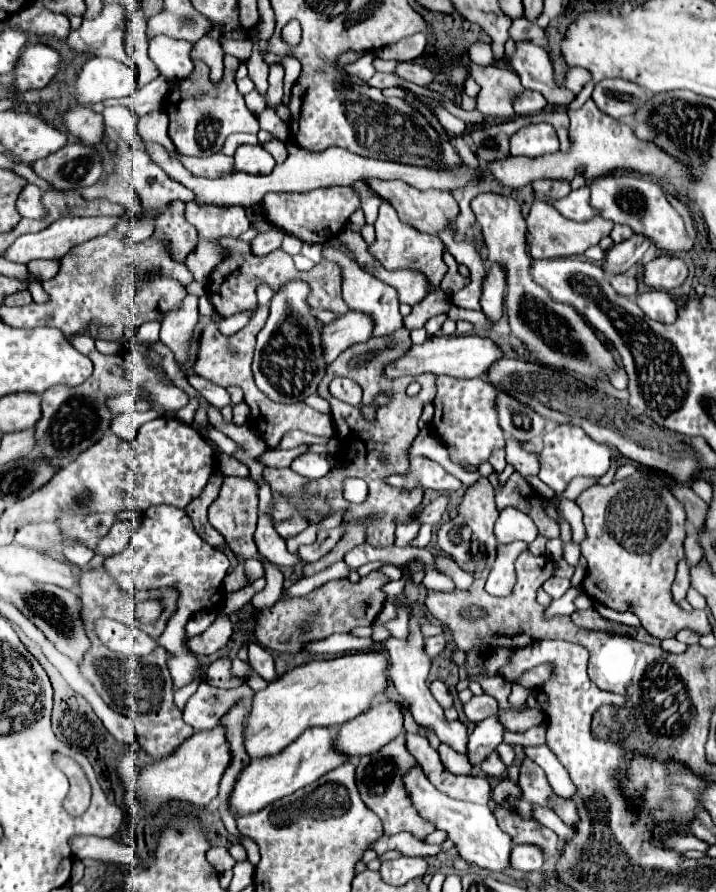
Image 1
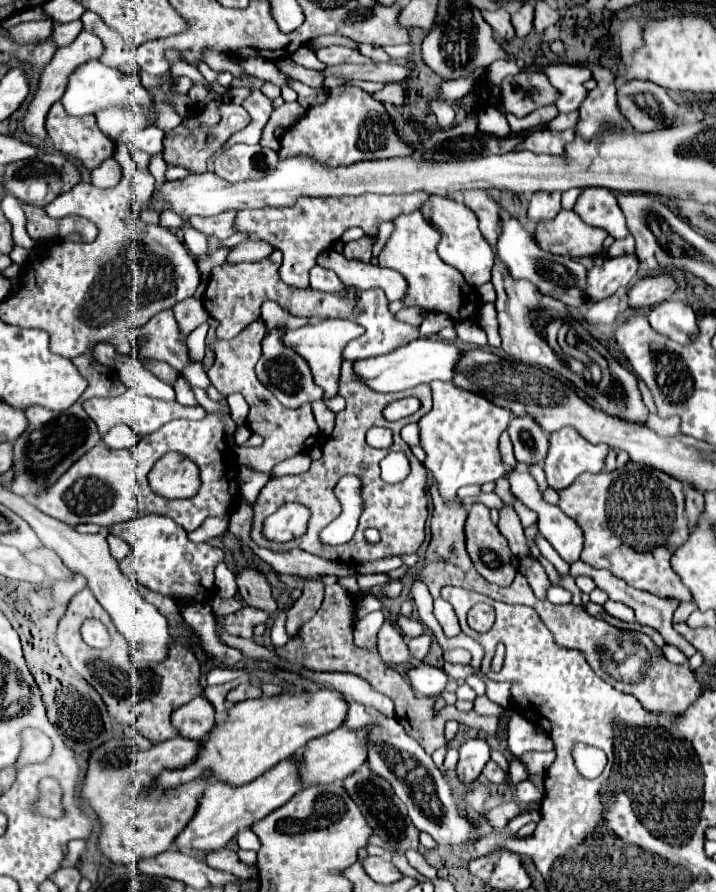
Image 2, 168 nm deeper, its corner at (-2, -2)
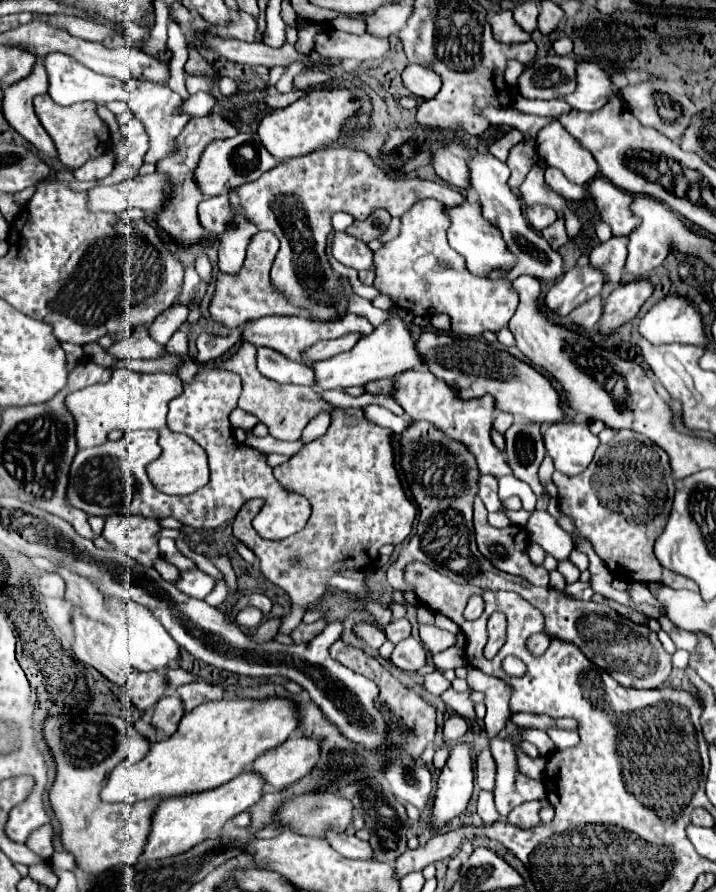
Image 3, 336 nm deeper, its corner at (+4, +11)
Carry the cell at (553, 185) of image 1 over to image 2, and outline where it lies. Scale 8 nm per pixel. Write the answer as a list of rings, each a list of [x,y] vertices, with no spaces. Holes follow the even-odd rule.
[[[533,193],[531,201],[529,201],[529,219],[533,223],[539,221],[549,221],[553,219],[557,213],[561,211],[561,193]]]

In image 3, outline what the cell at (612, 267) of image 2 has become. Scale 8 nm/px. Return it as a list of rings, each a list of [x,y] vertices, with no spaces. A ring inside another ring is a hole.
[[[591,264],[575,266],[569,272],[565,272],[561,282],[551,286],[551,290],[545,296],[545,304],[557,314],[567,316],[585,300],[601,294],[605,282],[607,282],[605,272],[593,268]]]

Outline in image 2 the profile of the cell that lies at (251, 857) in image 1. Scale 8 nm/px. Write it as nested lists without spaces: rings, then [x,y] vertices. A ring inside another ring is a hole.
[[[245,829],[237,835],[237,845],[239,845],[239,849],[253,849],[253,851],[257,851],[261,847],[259,837],[251,829]]]

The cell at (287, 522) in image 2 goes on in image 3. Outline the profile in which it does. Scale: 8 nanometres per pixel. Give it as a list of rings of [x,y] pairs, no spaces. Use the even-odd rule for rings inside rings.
[[[199,366],[199,374],[191,384],[185,384],[185,392],[177,398],[171,400],[169,404],[169,414],[167,414],[167,428],[173,432],[181,432],[187,434],[189,438],[193,438],[209,456],[209,470],[211,470],[211,478],[209,484],[205,484],[201,490],[189,494],[189,496],[167,496],[163,492],[157,492],[151,484],[151,480],[145,474],[145,466],[149,462],[153,462],[161,448],[157,444],[159,434],[151,432],[151,430],[135,430],[135,432],[127,432],[121,440],[117,442],[105,442],[101,446],[93,446],[93,448],[83,448],[77,450],[73,462],[71,462],[71,470],[69,470],[69,484],[67,484],[67,504],[75,506],[91,516],[111,516],[111,514],[143,514],[143,516],[151,516],[151,518],[167,518],[173,516],[175,520],[193,526],[193,528],[219,528],[225,522],[231,522],[239,508],[251,500],[251,498],[261,498],[265,504],[260,512],[254,517],[252,525],[257,533],[265,539],[283,540],[295,532],[299,532],[309,516],[311,516],[311,504],[305,496],[291,492],[287,488],[283,488],[275,476],[271,474],[271,468],[265,462],[265,454],[261,454],[259,450],[253,450],[251,446],[243,444],[243,448],[237,442],[237,448],[233,446],[233,432],[229,428],[229,412],[237,406],[237,398],[241,394],[241,378],[239,374],[233,372],[225,372],[219,368],[207,368],[207,366]]]

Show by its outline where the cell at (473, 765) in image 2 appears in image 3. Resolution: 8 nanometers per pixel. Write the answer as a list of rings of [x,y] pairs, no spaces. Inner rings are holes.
[[[467,742],[455,744],[437,782],[433,826],[449,822],[465,810],[473,792],[473,780],[473,748]]]

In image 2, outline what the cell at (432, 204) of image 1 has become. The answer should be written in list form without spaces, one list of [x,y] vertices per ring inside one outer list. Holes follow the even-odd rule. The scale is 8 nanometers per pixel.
[[[431,195],[431,199],[423,205],[421,213],[443,235],[437,251],[445,263],[459,269],[463,273],[465,281],[473,287],[481,287],[483,283],[491,281],[491,269],[495,265],[495,253],[493,253],[493,247],[487,243],[487,239],[481,235],[479,225],[477,225],[477,217],[475,217],[475,213],[471,213],[471,209],[467,209],[463,203],[457,203],[453,199]]]

